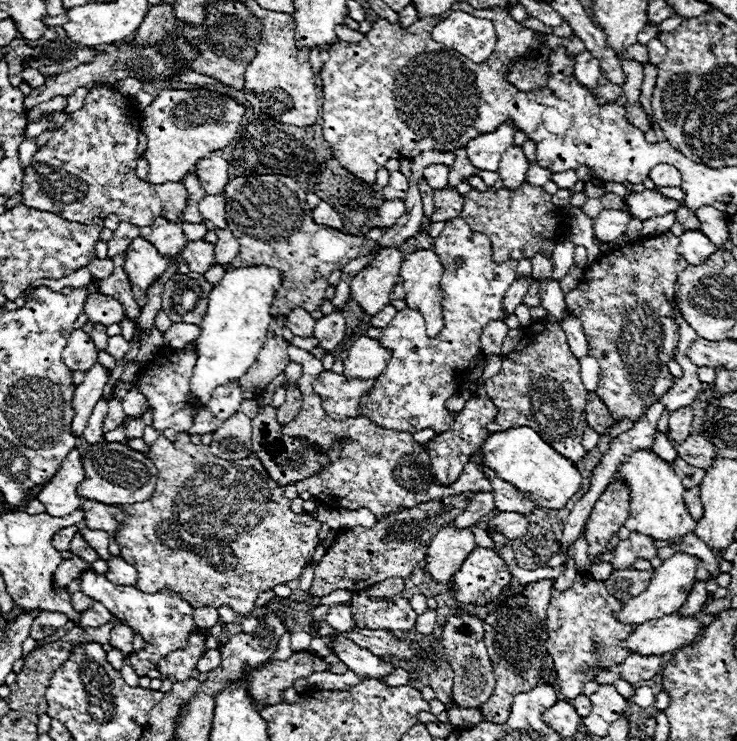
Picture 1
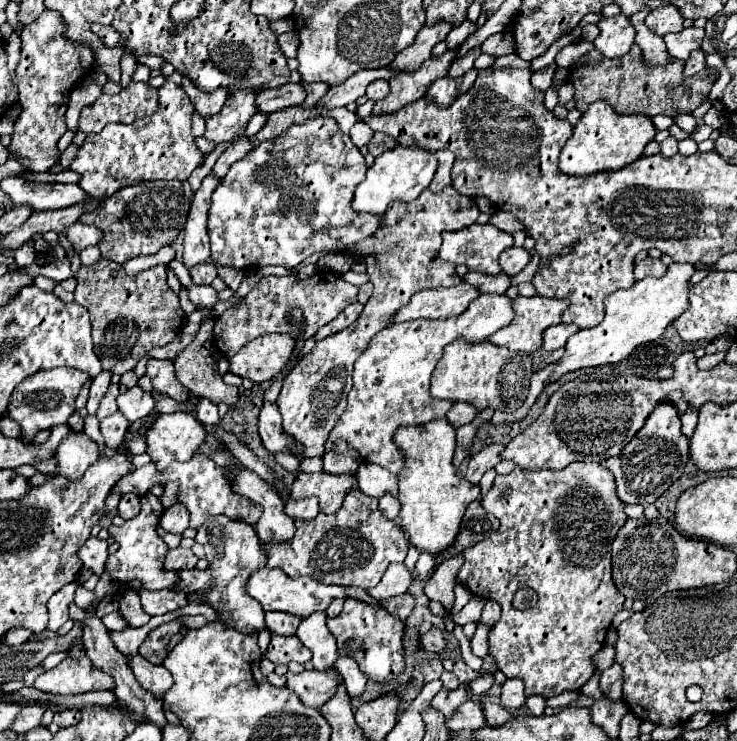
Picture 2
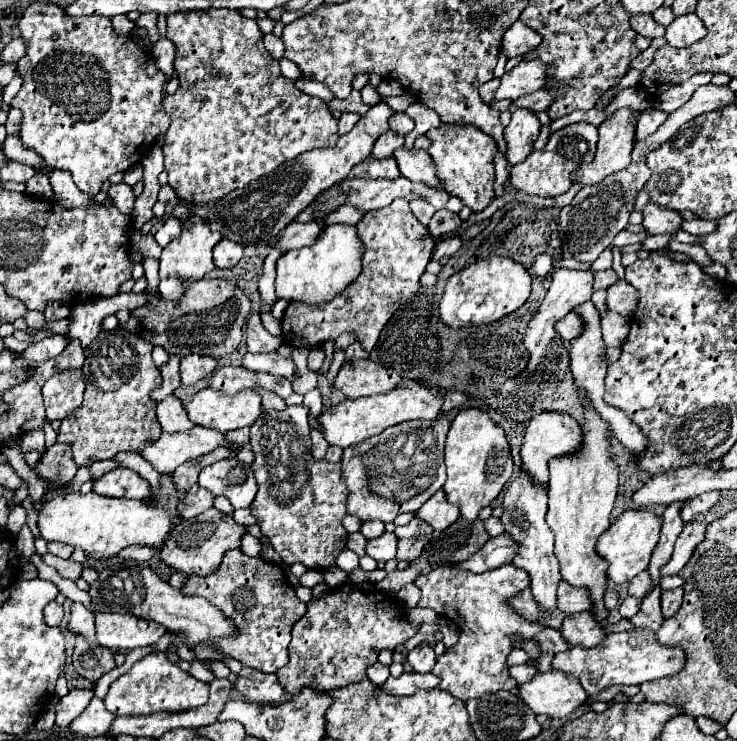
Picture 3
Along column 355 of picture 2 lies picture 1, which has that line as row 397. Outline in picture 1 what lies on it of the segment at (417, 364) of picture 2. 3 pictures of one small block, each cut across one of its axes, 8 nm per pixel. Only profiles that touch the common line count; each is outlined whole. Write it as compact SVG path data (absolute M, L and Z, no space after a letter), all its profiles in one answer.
M454 218L446 222L446 228L440 232L440 236L434 240L434 252L440 256L440 262L444 266L442 276L442 290L444 290L444 330L436 338L428 338L426 334L425 320L415 310L406 308L396 314L396 318L382 330L380 342L392 350L392 358L386 366L386 370L376 378L376 386L362 398L362 414L368 416L378 426L390 428L390 430L406 430L406 432L418 432L424 428L434 428L438 434L446 432L454 420L454 414L448 414L444 408L444 402L456 394L462 386L462 372L470 366L472 358L480 354L480 332L490 320L504 320L502 300L510 284L516 280L516 260L508 260L506 264L496 264L492 260L492 244L486 234L472 232L470 226L462 218Z

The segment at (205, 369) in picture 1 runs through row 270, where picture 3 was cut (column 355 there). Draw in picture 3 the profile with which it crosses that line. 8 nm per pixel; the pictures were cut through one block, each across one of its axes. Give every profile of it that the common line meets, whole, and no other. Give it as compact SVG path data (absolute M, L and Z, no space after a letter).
M328 224L318 234L318 242L304 246L300 250L290 250L278 258L276 276L276 296L284 300L298 300L306 304L330 302L344 288L348 288L356 276L362 272L362 252L364 244L350 224Z

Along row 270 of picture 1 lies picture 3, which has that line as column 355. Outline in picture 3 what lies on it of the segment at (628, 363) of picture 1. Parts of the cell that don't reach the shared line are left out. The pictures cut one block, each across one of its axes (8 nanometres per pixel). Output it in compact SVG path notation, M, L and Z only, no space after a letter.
M342 584L330 590L322 598L312 598L308 602L308 612L294 624L292 642L288 646L290 660L284 668L276 672L278 682L284 686L288 694L298 694L302 688L312 686L318 690L334 690L348 686L352 682L360 682L366 678L366 668L378 660L382 650L394 650L398 644L404 644L418 632L418 626L412 626L406 618L404 608L398 606L398 600L382 596L382 592L366 592L356 584Z

